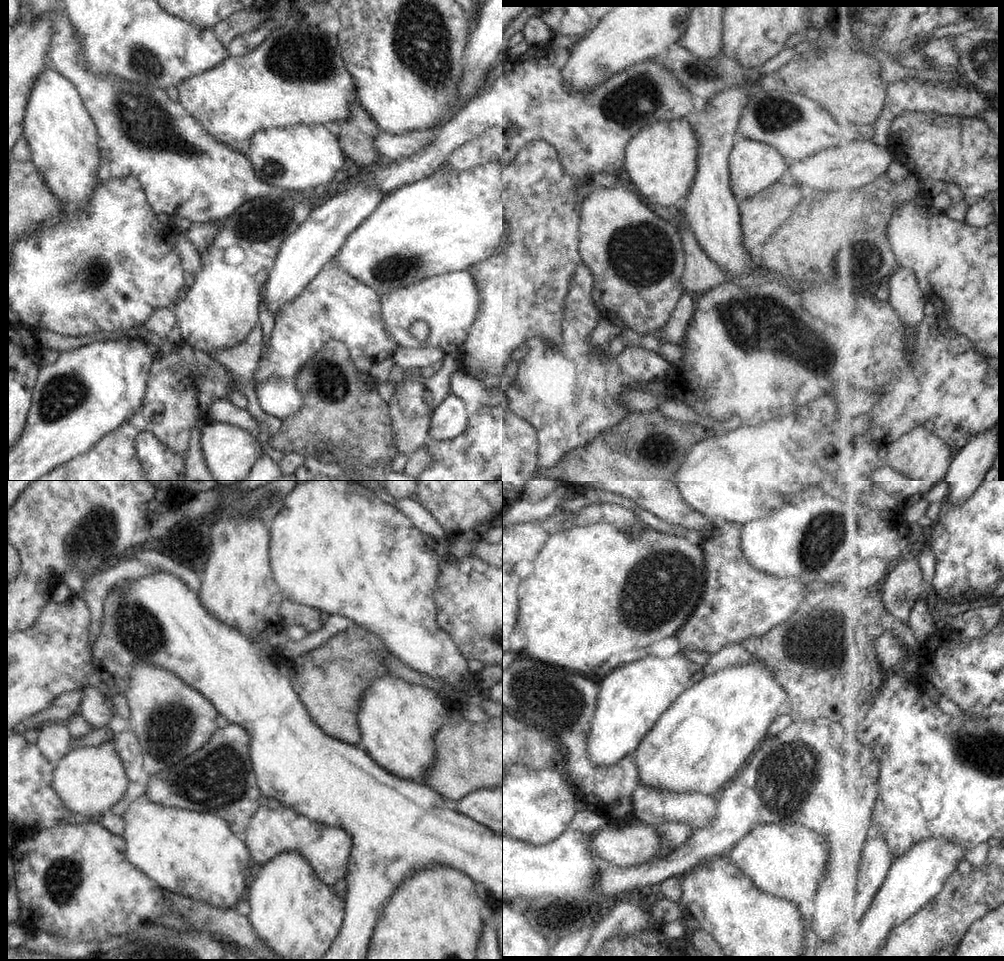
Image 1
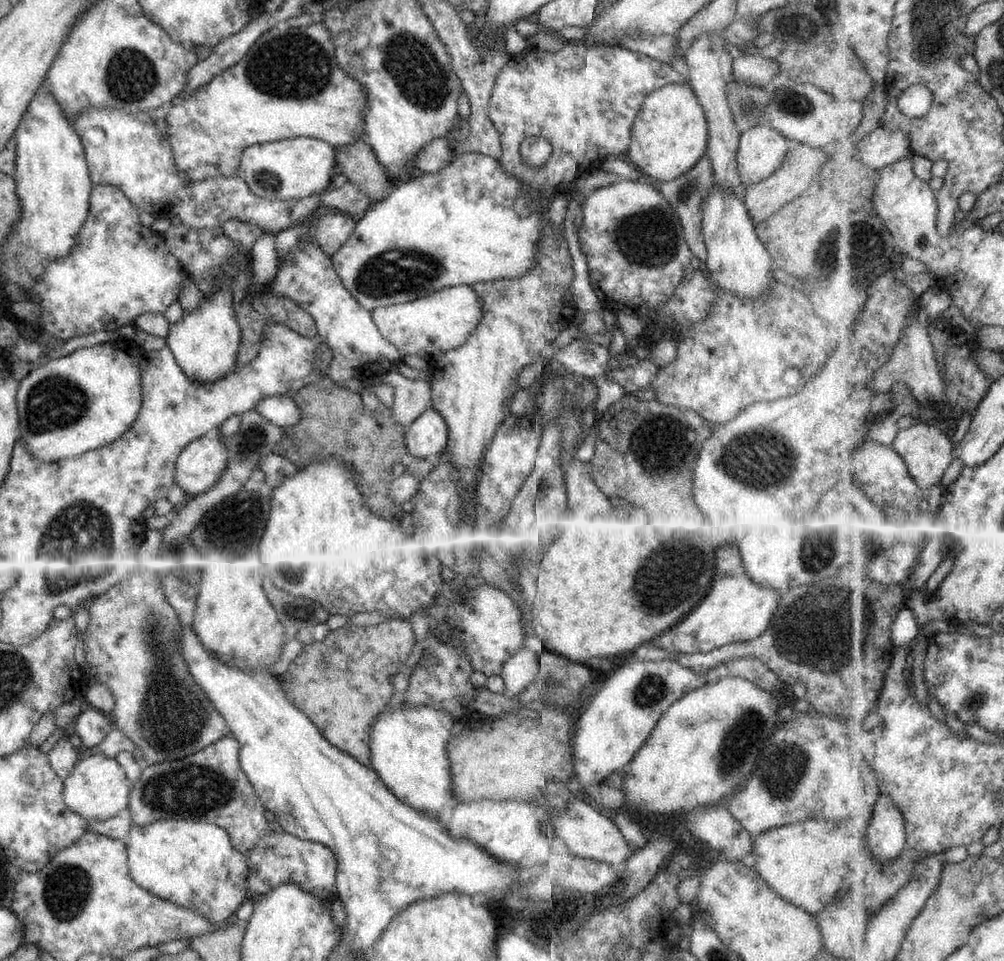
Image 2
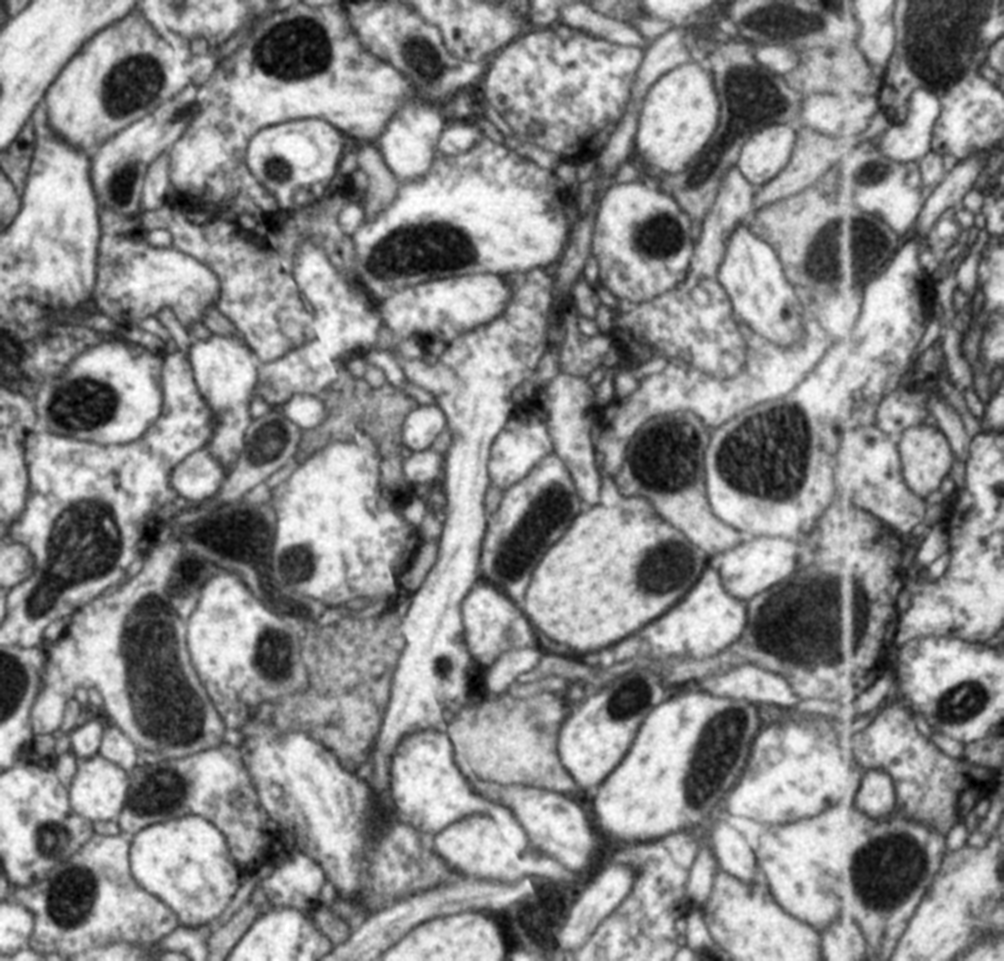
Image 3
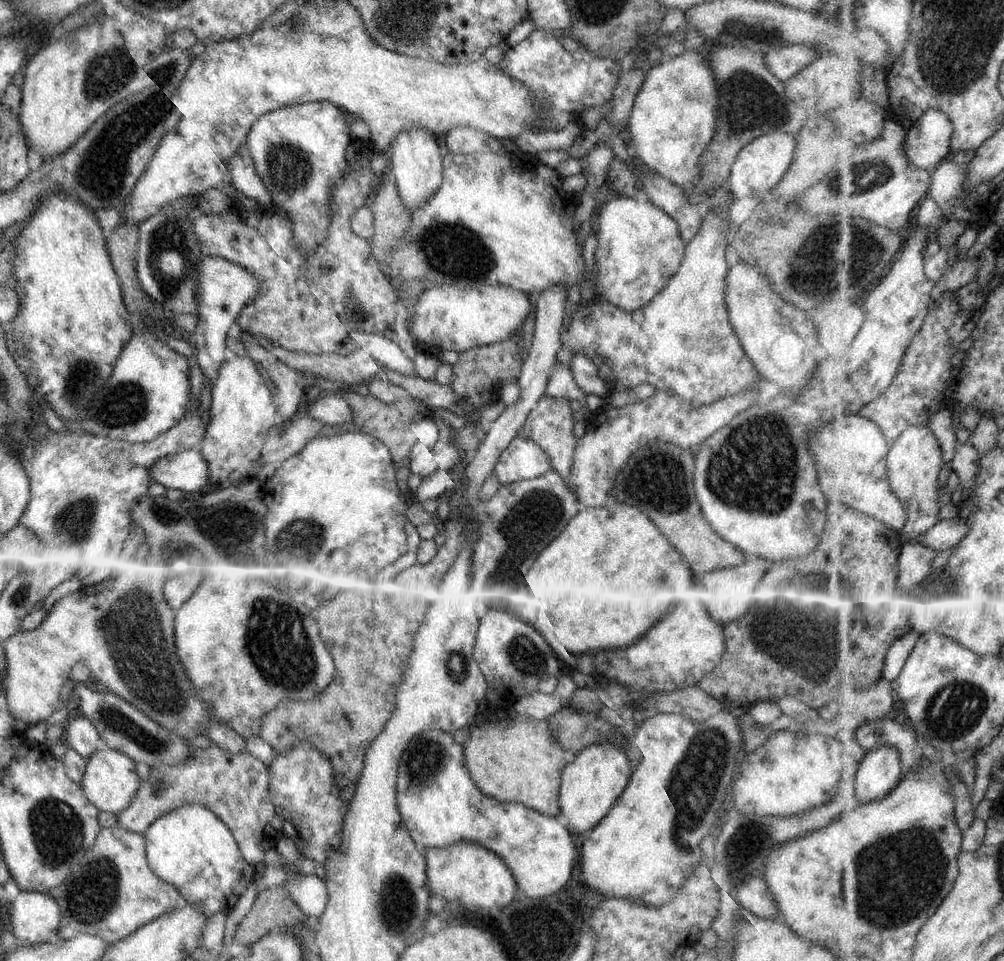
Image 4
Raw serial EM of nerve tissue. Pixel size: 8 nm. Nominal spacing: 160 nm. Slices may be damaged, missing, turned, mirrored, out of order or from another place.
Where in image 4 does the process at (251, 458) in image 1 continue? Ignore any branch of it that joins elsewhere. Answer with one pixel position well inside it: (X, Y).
(182, 470)

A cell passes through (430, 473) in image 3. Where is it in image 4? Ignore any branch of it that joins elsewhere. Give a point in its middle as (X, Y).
(445, 454)

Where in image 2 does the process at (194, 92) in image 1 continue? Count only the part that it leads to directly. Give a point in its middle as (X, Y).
(288, 84)

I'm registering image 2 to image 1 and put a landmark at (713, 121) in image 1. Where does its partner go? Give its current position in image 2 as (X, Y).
(713, 107)

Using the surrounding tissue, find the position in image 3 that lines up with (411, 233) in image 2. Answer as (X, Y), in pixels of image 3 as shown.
(413, 217)

